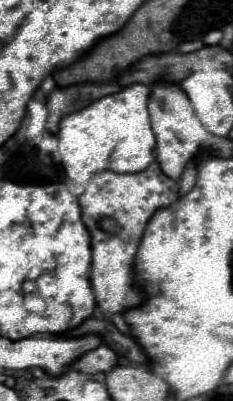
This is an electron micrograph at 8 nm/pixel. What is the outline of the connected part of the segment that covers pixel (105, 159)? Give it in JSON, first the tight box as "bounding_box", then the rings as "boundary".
{"bounding_box":[57,83,155,183],"boundary":[[[135,83],[115,95],[107,95],[93,105],[61,119],[57,133],[57,151],[69,181],[87,183],[99,171],[139,173],[155,159],[155,135],[149,123],[147,99],[151,89]]]}

